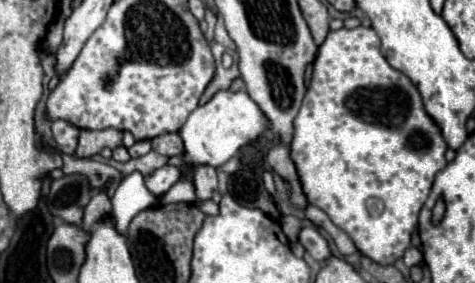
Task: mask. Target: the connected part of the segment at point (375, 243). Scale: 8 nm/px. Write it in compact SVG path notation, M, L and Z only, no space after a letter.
M358 26L358 28L352 28L352 30L348 30L348 28L330 30L326 40L318 48L316 60L312 64L310 88L304 96L304 102L300 106L298 116L294 118L294 136L292 136L292 142L290 142L290 160L296 166L296 172L298 172L298 178L300 178L300 184L302 184L302 192L308 198L308 202L318 206L320 210L324 210L330 216L330 220L352 238L352 242L356 244L356 248L364 256L372 258L378 264L394 264L404 254L404 250L410 246L410 236L418 226L418 212L420 212L422 204L426 202L426 196L430 194L436 172L440 172L446 166L446 158L444 158L446 148L448 146L446 146L446 140L442 138L442 132L440 132L438 124L424 110L422 96L420 96L418 88L410 82L410 78L406 74L394 70L386 62L386 58L382 56L378 34L372 28L366 28L366 26Z

